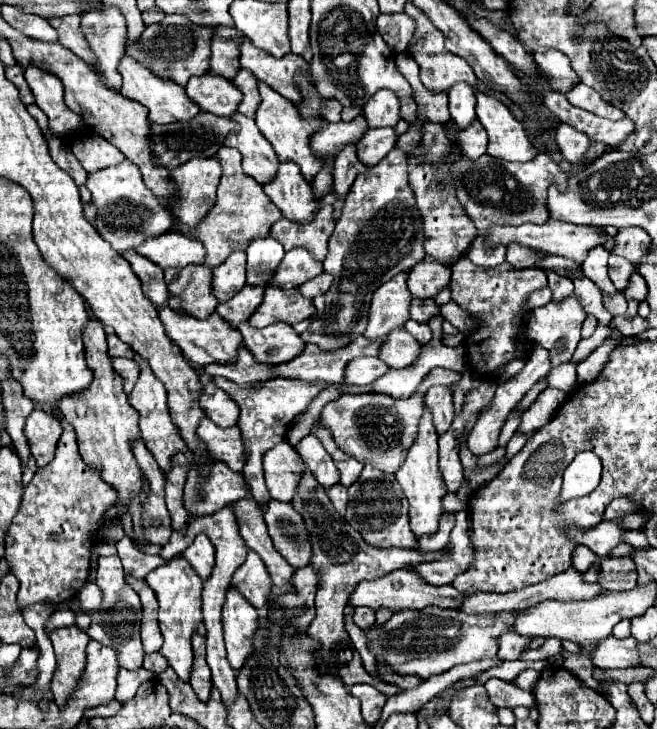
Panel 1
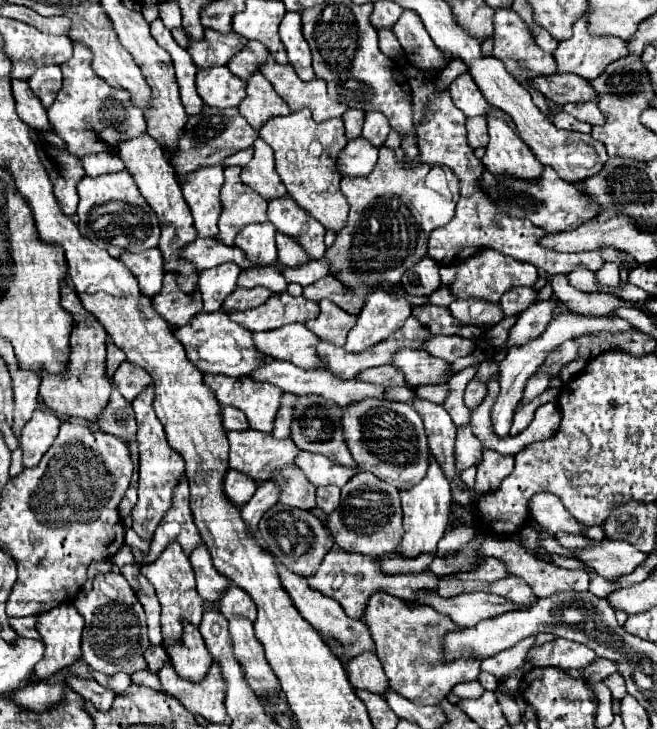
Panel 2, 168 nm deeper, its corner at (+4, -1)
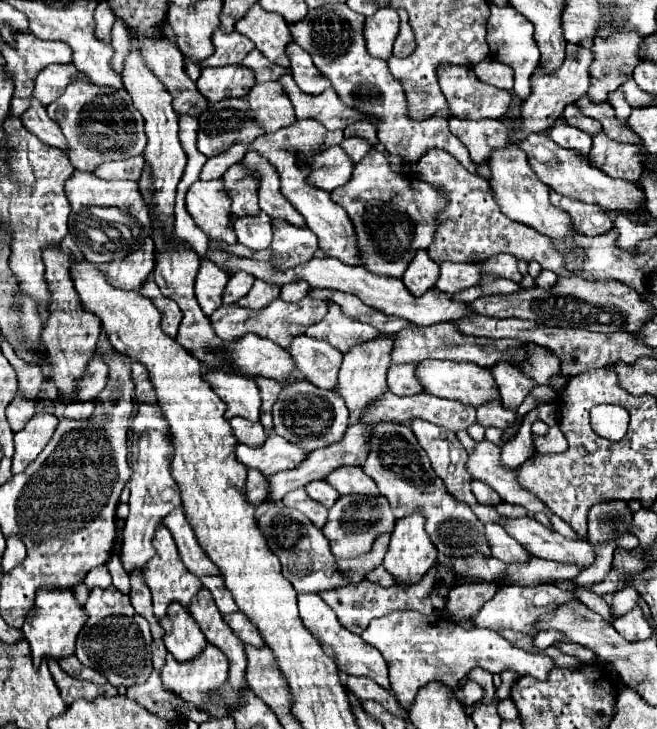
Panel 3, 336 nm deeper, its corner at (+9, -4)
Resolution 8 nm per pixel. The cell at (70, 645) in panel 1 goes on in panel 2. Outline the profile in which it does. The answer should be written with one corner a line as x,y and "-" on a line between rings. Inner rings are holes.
64,604
60,608
52,608
52,612
44,612
36,624
42,642
46,646
44,658
36,664
34,672
40,682
46,682
54,672
66,668
80,652
80,636
84,628
84,618
76,612
72,604

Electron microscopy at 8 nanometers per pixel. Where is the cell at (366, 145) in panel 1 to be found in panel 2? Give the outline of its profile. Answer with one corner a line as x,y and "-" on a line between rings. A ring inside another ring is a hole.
360,136
346,144
338,156
336,168
342,172
342,176
368,176
376,166
376,158
378,148

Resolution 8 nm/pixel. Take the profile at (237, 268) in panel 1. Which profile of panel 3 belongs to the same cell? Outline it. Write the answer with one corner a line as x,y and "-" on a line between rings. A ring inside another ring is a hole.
201,257
199,263
199,275
195,279
195,297
203,309
205,315
211,315
221,305
223,289
229,281
229,275
215,267
207,257

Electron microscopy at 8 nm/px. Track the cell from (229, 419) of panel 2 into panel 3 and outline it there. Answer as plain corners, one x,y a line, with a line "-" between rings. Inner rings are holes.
233,417
229,423
231,423
233,433
239,439
239,443
245,443
249,447
259,447
267,439
267,431
263,429
261,423
251,423
243,417

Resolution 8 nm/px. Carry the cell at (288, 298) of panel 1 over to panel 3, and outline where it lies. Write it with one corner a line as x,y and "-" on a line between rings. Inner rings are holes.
303,297
297,303
287,303
283,299
275,299
271,301
265,309
253,311
253,309
243,309
239,305
221,305
213,315
211,315
211,323
215,333
219,335
219,339
231,343
231,339
237,339
239,335
259,335
265,339
271,339
273,343
281,345
281,347
291,347
291,339
297,335
303,335
307,331
309,325
319,323
323,317
327,315
327,303
319,301
319,299
311,299
311,297

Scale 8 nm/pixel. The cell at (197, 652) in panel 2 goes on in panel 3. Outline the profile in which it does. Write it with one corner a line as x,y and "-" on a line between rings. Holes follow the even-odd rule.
171,603
165,619
159,623
165,629
165,647
177,661
189,661
197,657
207,645
207,639
201,635
199,625
195,619
191,619
191,613
185,607
179,607
179,603

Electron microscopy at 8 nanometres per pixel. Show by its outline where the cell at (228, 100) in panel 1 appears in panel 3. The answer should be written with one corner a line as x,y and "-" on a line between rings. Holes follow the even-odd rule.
205,67
197,81
199,93
209,101
217,103
227,97
245,97
255,85
255,75
251,69
235,67

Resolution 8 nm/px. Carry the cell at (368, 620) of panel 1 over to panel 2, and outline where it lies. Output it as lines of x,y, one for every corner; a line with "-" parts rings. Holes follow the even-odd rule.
276,560
276,568
278,568
280,582
282,582
284,590
290,594
290,598
292,598
296,610
302,614
302,618
304,618
306,622
310,622
310,624
314,626
314,630
318,630
322,636
330,636
330,638
342,642
342,644
346,646
350,658
354,658
354,656
358,656
358,654
362,654
362,652
366,652
366,650
374,650
372,636
370,636
368,624
366,624
364,620
352,620
352,618
348,618
348,616
344,614
344,610
342,610
336,602
332,602
332,598
328,598
328,596
324,596
324,594
312,590
312,588
308,586
308,582
306,582
304,576
296,576
294,572
288,572
288,568
284,568
284,564
280,564
278,560

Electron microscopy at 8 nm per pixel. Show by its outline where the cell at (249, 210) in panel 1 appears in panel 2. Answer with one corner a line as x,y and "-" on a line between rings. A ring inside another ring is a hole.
226,166
224,176
226,180
220,194
222,214
216,240
220,244
232,246
236,234
240,232
240,228
244,228
244,224
268,222
268,202
240,180
240,166

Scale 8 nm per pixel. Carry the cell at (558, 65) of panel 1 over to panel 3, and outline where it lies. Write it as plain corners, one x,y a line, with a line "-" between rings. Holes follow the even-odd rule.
489,3
491,7
491,17
487,21
487,43
489,43
489,55
497,59
499,63
509,65
515,71
515,87
513,93
521,99
527,99
531,93
531,75
535,67
539,65
539,49
533,39
533,25
511,5
507,7
497,7

